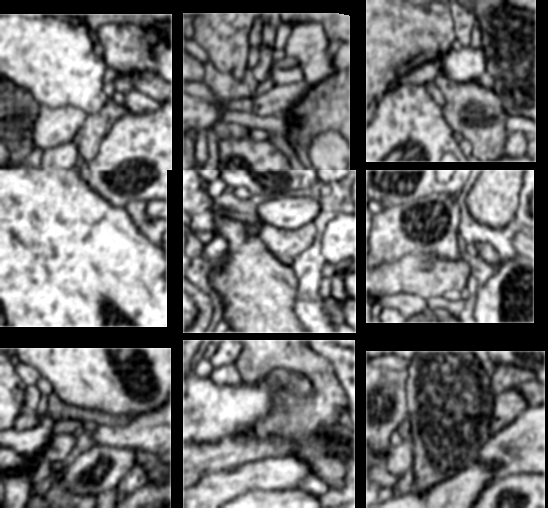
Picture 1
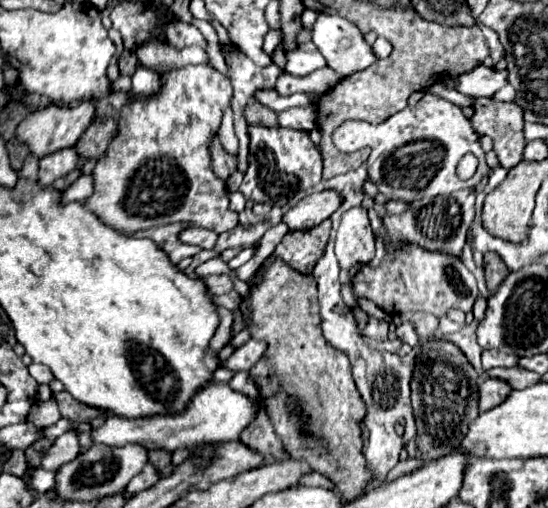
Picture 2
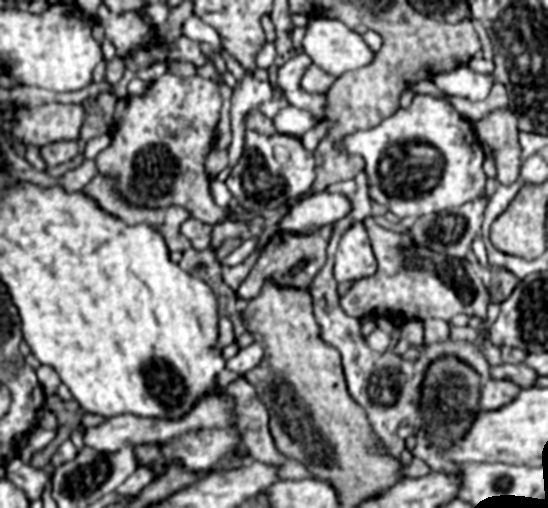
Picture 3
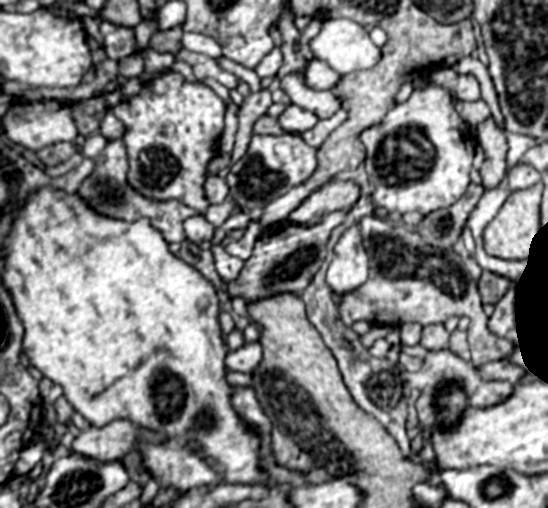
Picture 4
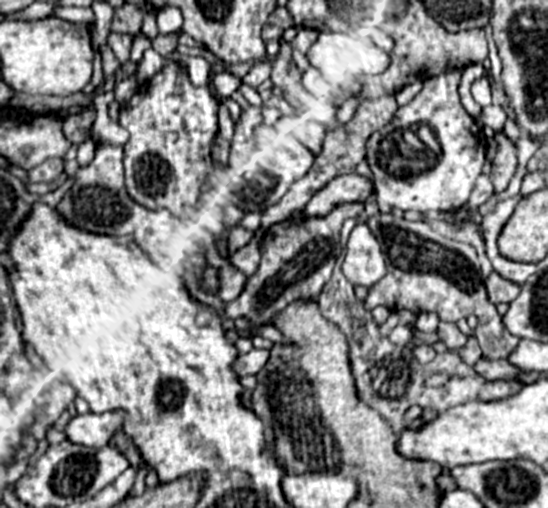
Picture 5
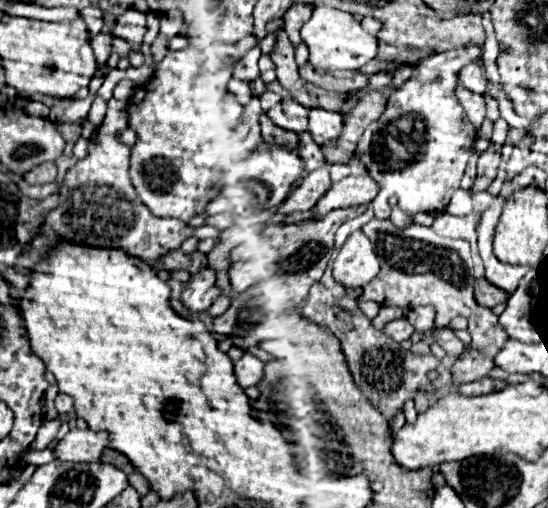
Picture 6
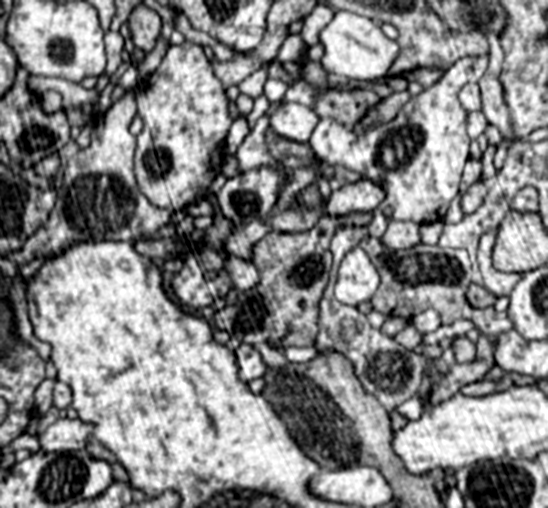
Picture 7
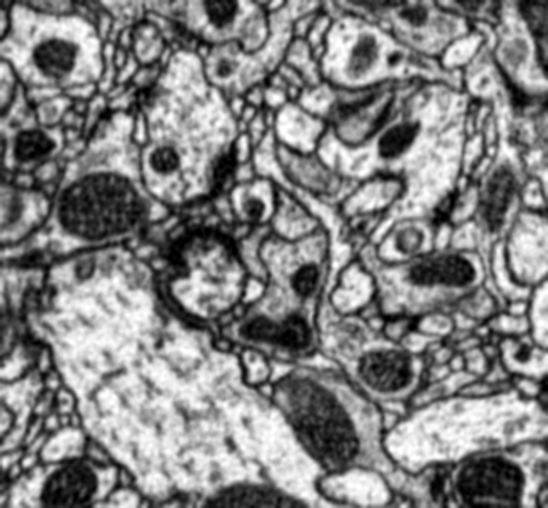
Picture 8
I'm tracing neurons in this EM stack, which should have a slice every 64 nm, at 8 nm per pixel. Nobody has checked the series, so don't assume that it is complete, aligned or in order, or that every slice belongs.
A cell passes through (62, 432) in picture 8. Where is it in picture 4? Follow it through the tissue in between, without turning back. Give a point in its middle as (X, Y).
(106, 443)

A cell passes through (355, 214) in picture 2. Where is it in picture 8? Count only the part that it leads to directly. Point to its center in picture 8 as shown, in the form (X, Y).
(354, 294)

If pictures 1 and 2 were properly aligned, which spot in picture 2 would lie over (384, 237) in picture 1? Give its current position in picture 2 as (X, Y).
(396, 239)

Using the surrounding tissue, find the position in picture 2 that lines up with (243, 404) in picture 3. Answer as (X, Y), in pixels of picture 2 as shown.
(247, 408)

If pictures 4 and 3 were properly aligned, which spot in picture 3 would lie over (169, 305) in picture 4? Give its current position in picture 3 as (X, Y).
(169, 314)

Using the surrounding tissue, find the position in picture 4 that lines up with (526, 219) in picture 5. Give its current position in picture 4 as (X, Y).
(512, 221)

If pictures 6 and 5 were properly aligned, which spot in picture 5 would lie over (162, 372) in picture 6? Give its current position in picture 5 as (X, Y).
(166, 361)

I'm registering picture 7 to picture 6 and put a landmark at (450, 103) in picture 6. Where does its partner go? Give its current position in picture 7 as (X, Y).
(452, 118)

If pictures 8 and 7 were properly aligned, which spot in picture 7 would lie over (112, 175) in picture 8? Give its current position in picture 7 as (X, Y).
(107, 173)

